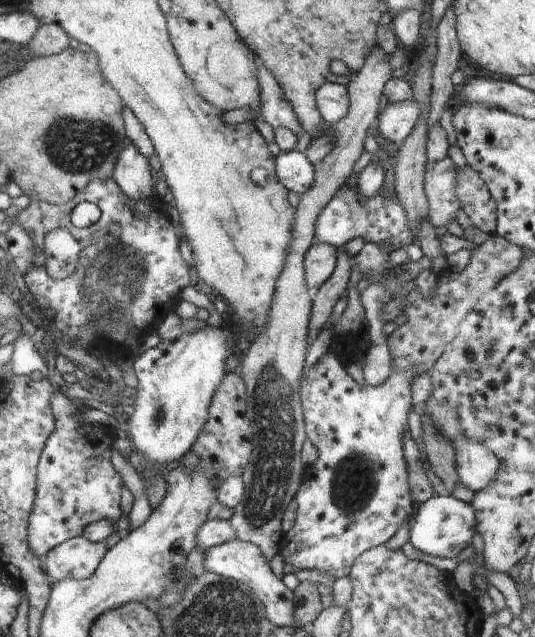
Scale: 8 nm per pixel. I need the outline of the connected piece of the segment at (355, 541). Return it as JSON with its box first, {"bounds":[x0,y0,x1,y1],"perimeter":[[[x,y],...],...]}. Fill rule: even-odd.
{"bounds":[279,353,418,577],"perimeter":[[[326,353],[303,377],[301,399],[306,412],[309,438],[318,450],[318,459],[311,470],[305,471],[303,483],[295,493],[297,514],[293,528],[283,534],[279,554],[287,569],[321,570],[334,577],[349,575],[351,564],[366,550],[386,545],[399,532],[401,524],[411,517],[415,508],[410,491],[409,467],[405,440],[407,418],[416,407],[411,398],[411,382],[418,376],[413,370],[393,371],[376,387],[359,386],[347,373],[345,360]]]}

